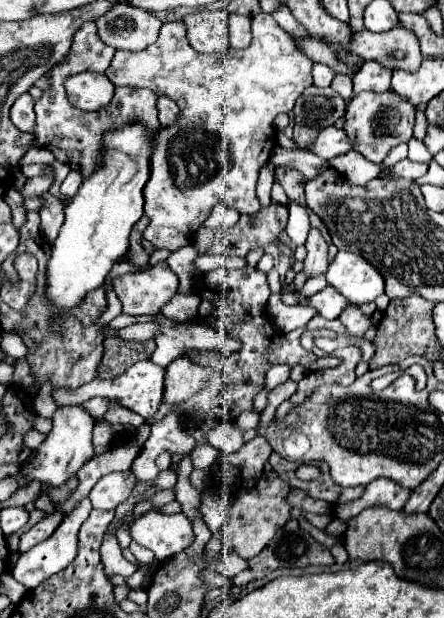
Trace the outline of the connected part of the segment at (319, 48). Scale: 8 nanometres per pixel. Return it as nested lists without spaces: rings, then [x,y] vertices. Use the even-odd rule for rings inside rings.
[[[292,37],[292,41],[294,41],[296,47],[298,47],[300,51],[304,51],[312,61],[326,63],[326,65],[330,65],[336,73],[352,75],[352,71],[350,71],[346,65],[342,65],[342,63],[334,57],[334,53],[330,51],[330,47],[324,45],[322,41],[318,41],[318,39],[296,39],[296,37]]]

